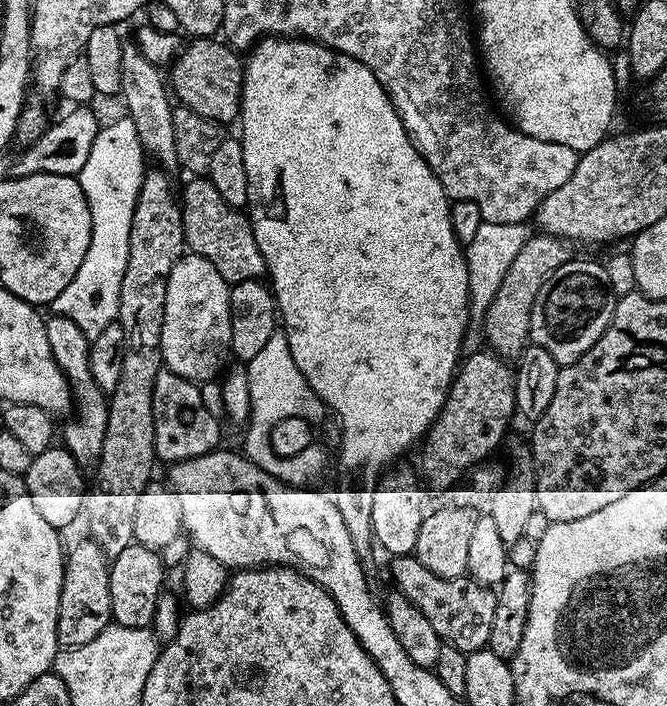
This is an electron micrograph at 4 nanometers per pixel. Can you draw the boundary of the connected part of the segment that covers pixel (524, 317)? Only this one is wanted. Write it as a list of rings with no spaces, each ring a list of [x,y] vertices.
[[[547,234],[529,235],[527,242],[518,250],[510,270],[502,278],[502,286],[498,286],[498,294],[494,294],[494,302],[490,302],[490,310],[486,310],[483,339],[488,339],[487,347],[496,355],[505,358],[519,357],[530,343],[530,314],[534,306],[534,298],[540,289],[540,283],[551,272],[558,270],[568,260],[573,259],[573,245],[567,240]]]

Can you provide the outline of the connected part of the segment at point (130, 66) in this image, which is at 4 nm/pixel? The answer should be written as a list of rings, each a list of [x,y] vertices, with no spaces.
[[[125,42],[122,46],[122,86],[118,93],[124,99],[126,114],[138,130],[140,144],[144,147],[145,157],[157,160],[159,167],[172,170],[177,167],[174,150],[174,118],[172,117],[173,101],[170,99],[170,88],[166,83],[165,73],[146,54],[142,54],[139,44]]]

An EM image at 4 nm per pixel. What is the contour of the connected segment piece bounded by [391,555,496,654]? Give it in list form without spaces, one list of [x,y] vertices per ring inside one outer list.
[[[415,555],[398,556],[391,563],[392,580],[396,583],[393,584],[395,591],[402,593],[406,598],[410,598],[410,602],[414,602],[414,606],[418,606],[418,610],[422,610],[422,614],[426,614],[430,626],[434,626],[434,631],[438,633],[438,638],[444,644],[454,646],[465,654],[488,647],[490,626],[494,622],[494,606],[496,605],[495,591],[489,585],[479,584],[478,581],[468,576],[459,576],[449,580],[438,578],[438,574],[430,574],[430,570],[426,570],[426,566],[422,566],[422,562],[418,562]]]

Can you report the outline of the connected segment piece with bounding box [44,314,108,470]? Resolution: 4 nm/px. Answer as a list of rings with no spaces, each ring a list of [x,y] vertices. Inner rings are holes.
[[[49,315],[44,321],[46,326],[46,338],[50,342],[50,350],[54,354],[54,362],[63,370],[68,380],[68,389],[72,391],[72,402],[74,405],[74,417],[76,424],[63,425],[62,444],[68,452],[76,459],[81,469],[92,470],[100,463],[102,454],[102,442],[106,434],[106,422],[108,421],[108,402],[106,393],[100,389],[98,382],[94,382],[94,374],[90,371],[90,340],[78,330],[75,322],[70,318]]]

